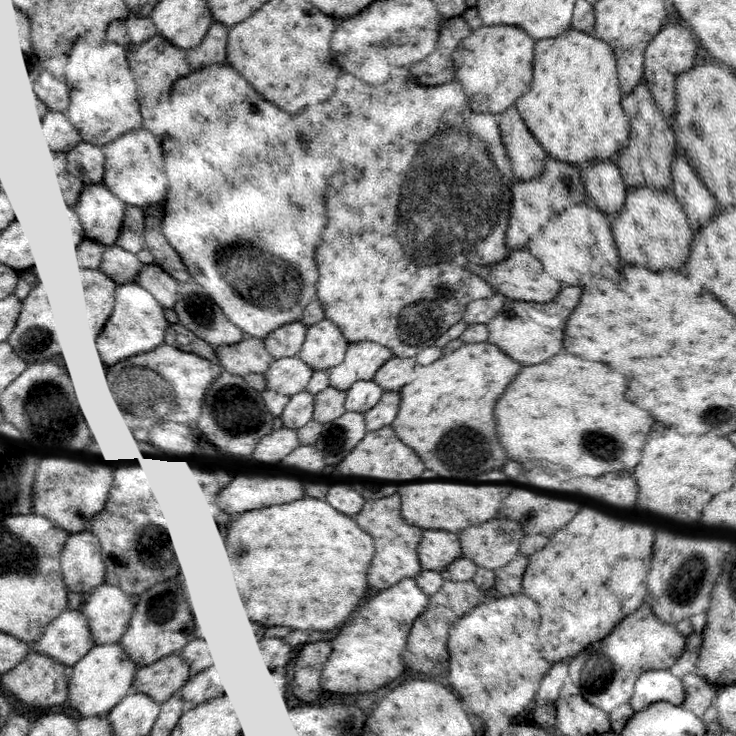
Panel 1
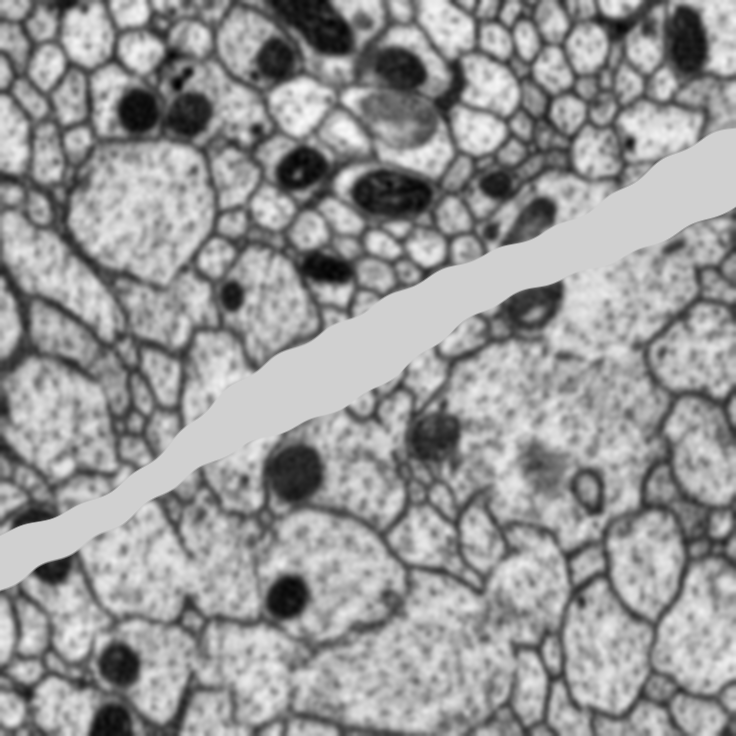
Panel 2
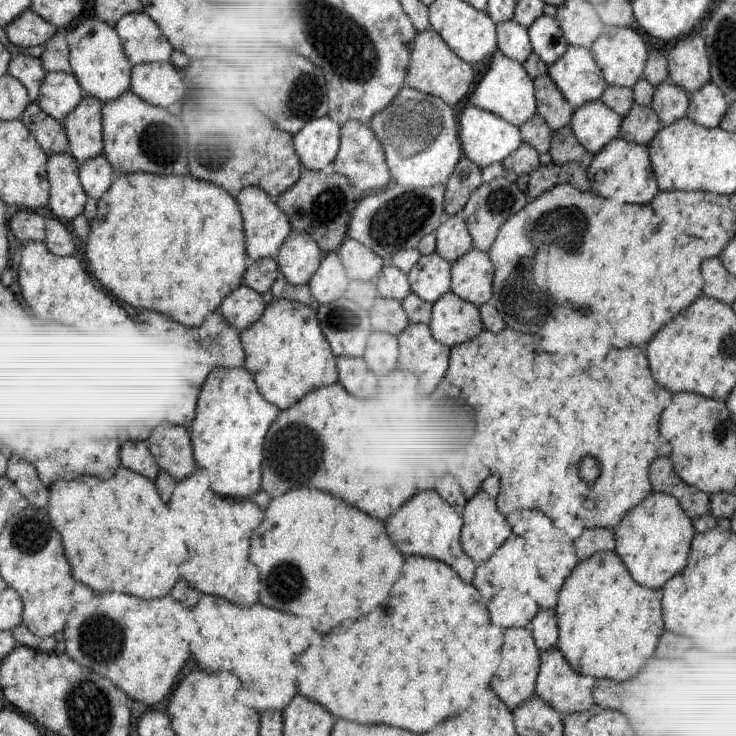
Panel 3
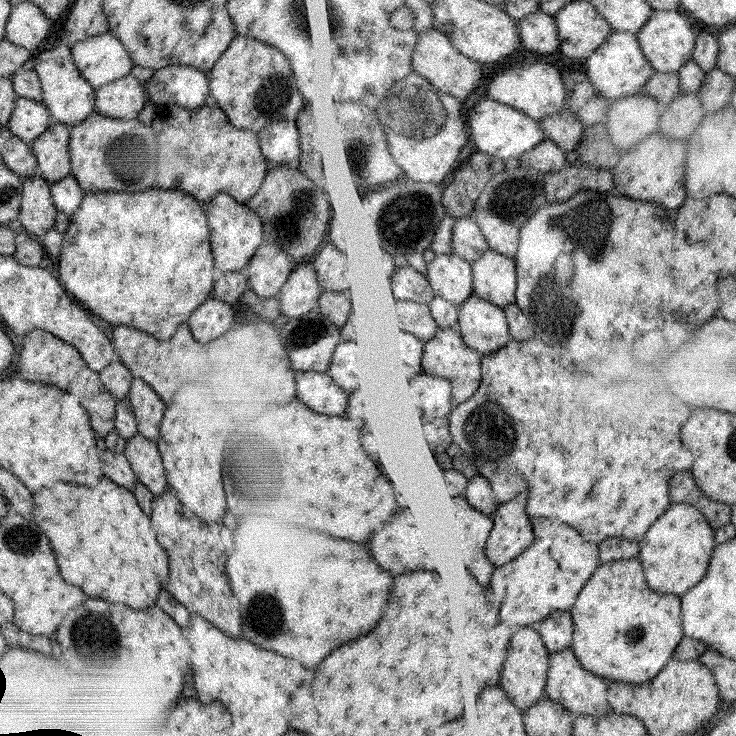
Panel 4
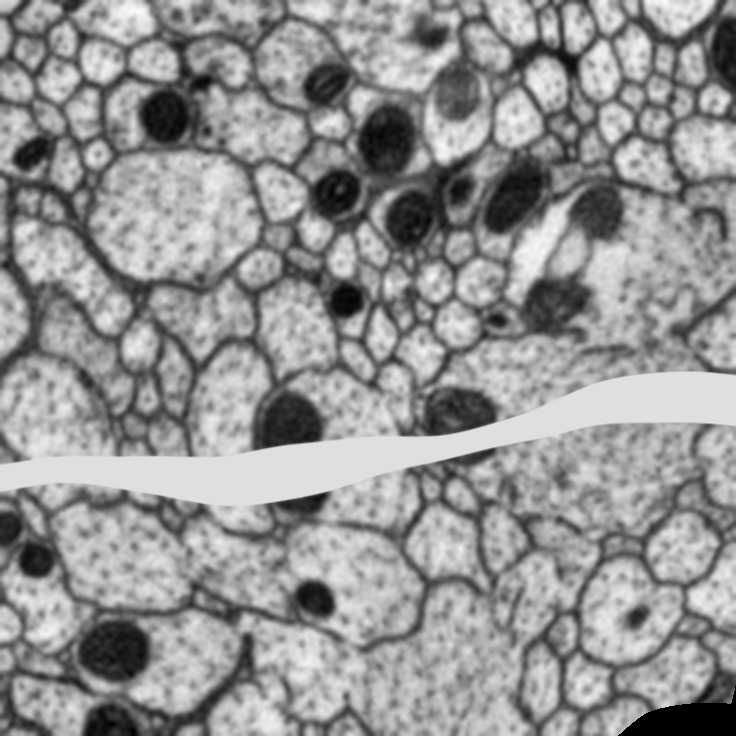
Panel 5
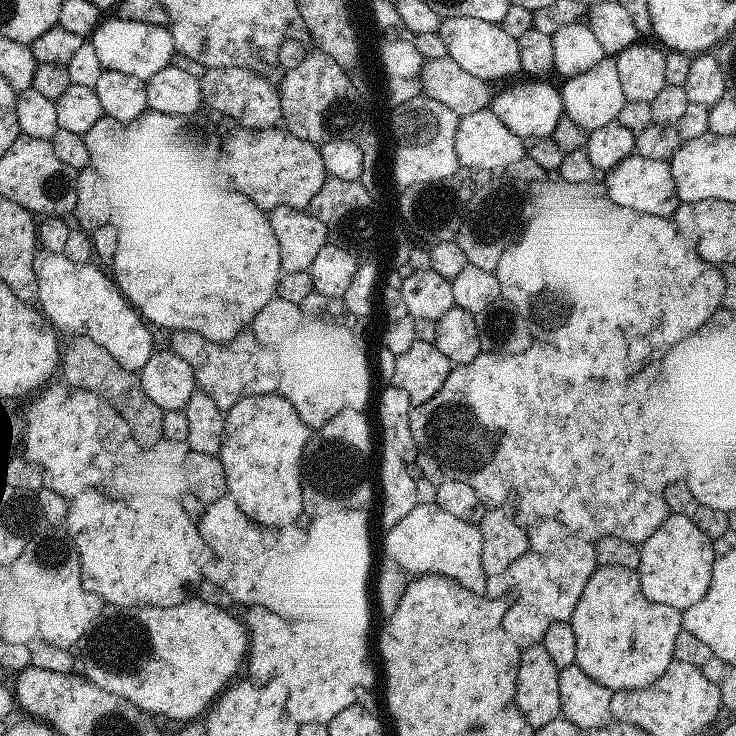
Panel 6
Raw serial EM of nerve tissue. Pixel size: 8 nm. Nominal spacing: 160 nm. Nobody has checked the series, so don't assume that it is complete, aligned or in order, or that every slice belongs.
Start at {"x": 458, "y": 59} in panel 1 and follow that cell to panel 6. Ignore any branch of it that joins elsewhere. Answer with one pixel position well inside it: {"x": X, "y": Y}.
{"x": 677, "y": 559}

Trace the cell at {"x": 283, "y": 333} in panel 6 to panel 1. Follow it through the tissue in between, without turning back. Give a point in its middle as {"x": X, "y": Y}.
{"x": 343, "y": 497}

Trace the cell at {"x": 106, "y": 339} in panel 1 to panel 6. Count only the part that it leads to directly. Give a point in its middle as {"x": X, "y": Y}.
{"x": 485, "y": 143}

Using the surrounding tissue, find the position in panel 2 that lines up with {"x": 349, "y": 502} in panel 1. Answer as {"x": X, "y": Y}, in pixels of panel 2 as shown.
{"x": 202, "y": 256}

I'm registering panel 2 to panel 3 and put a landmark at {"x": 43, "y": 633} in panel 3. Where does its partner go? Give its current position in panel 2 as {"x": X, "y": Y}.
{"x": 74, "y": 664}

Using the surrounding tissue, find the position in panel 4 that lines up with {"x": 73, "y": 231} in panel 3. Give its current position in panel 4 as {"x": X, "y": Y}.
{"x": 41, "y": 242}

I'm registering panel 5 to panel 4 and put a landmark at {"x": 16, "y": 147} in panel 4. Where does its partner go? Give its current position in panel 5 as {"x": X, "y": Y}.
{"x": 40, "y": 103}

